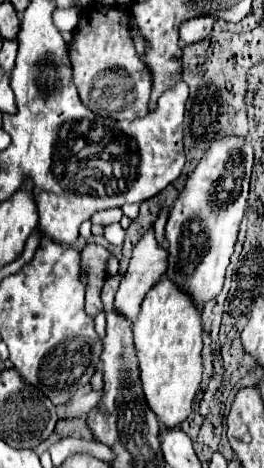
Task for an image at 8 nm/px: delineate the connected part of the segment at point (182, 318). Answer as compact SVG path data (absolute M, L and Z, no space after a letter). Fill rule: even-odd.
M160 279L146 293L142 309L134 321L134 343L140 359L140 379L144 385L144 395L150 409L158 415L162 427L178 427L192 411L192 401L202 379L202 317L200 305L188 297L178 285L172 285L168 279Z

